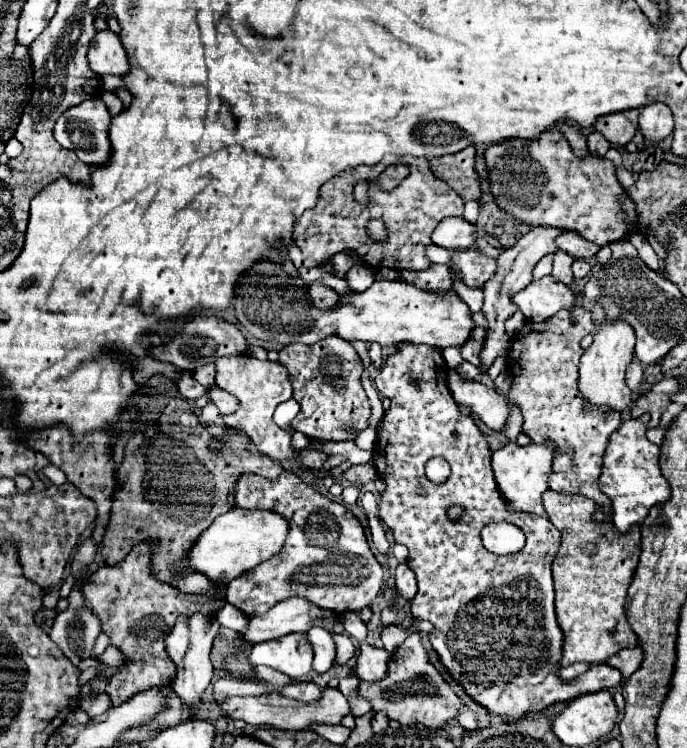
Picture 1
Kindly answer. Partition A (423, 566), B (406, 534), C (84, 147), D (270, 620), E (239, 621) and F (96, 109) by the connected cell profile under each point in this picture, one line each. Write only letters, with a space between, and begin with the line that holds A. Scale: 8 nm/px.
A B
C F
D
E

